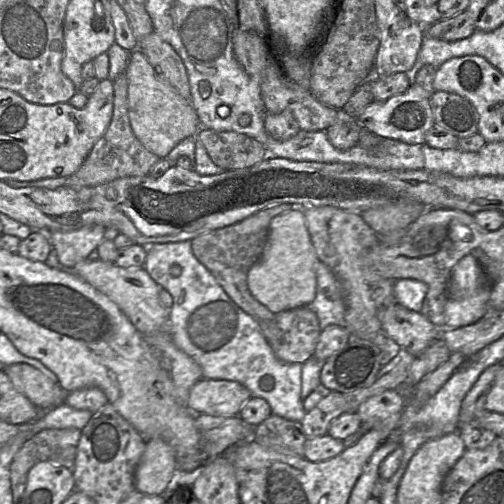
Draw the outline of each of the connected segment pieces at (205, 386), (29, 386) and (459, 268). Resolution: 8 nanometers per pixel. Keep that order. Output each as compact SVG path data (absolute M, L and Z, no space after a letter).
M202 378L189 391L188 409L195 414L236 416L251 396L239 382Z
M25 363L1 366L14 385L40 410L65 403L67 392L38 369Z
M472 255L453 267L444 305L445 325L458 328L476 323L488 311L491 282Z

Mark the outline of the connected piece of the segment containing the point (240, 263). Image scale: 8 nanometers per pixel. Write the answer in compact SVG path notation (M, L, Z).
M288 203L265 208L240 222L210 230L191 240L195 257L213 274L229 297L256 320L270 346L274 346L276 343L275 314L250 292L248 273L263 253L271 220L294 208L296 207Z

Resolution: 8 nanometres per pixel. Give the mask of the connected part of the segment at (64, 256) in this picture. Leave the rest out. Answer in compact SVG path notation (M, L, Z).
M94 224L72 231L52 231L48 237L60 264L66 269L73 269L98 248L105 230L104 226Z

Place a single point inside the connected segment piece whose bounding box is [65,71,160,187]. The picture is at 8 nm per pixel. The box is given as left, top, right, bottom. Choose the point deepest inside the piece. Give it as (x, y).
(118, 153)

